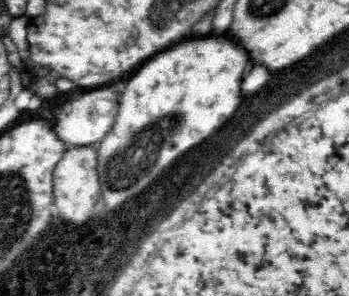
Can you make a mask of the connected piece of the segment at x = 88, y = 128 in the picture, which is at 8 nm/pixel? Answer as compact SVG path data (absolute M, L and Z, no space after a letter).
M116 81L96 89L84 90L84 92L72 101L64 103L60 113L56 115L56 123L52 128L62 139L62 143L70 147L92 146L106 138L119 112L118 99L122 91L124 81Z

